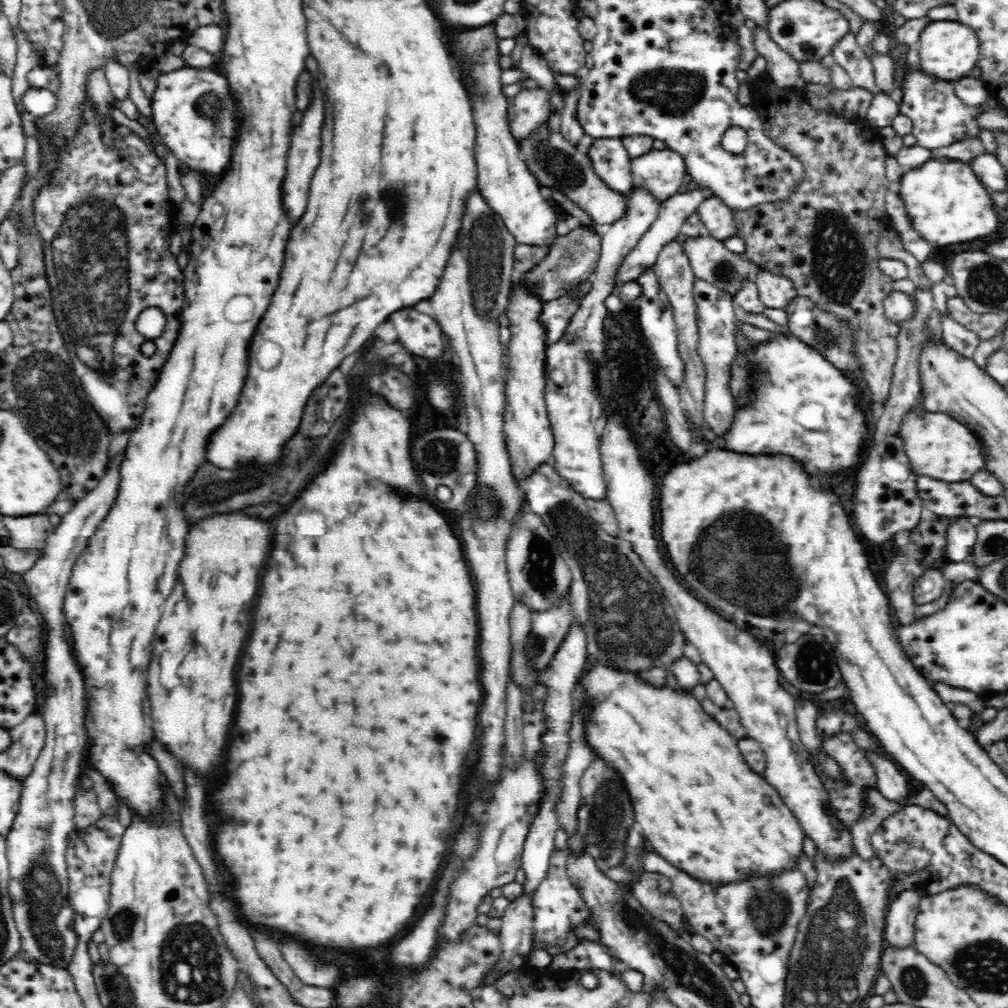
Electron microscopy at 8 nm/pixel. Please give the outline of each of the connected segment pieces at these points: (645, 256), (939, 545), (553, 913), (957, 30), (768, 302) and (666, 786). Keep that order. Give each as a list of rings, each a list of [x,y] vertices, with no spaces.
[[[700,186],[685,193],[676,193],[670,196],[668,200],[664,200],[658,209],[656,220],[652,223],[652,226],[650,226],[650,230],[640,238],[640,242],[638,242],[636,248],[626,256],[626,260],[622,262],[622,266],[616,270],[618,274],[616,274],[615,292],[617,292],[617,288],[621,284],[630,281],[636,282],[636,278],[640,278],[642,274],[646,274],[648,268],[653,268],[656,264],[658,254],[660,254],[660,250],[662,250],[666,244],[670,244],[670,242],[674,242],[674,240],[680,240],[680,237],[682,237],[682,224],[686,222],[686,219],[691,214],[697,212],[698,206],[700,206],[706,198],[710,197],[714,197],[712,189]]]
[[[934,515],[930,519],[921,520],[912,532],[906,534],[906,537],[902,534],[896,536],[895,540],[900,550],[884,576],[884,584],[886,584],[885,593],[894,608],[894,618],[896,617],[898,624],[907,625],[916,619],[918,608],[913,602],[912,594],[918,579],[926,570],[934,568],[938,562],[947,561],[946,536],[948,536],[951,520],[952,518]]]
[[[554,850],[553,856],[550,857],[550,871],[548,875],[536,890],[531,892],[531,905],[533,908],[532,921],[532,940],[534,945],[542,945],[542,947],[558,947],[559,949],[566,944],[570,930],[578,926],[590,917],[590,910],[585,905],[584,899],[580,896],[566,877],[566,859],[569,850],[559,852]]]
[[[938,20],[938,22],[930,22],[921,32],[917,45],[922,68],[940,80],[956,81],[960,78],[966,78],[971,74],[974,66],[978,65],[980,54],[978,42],[976,33],[958,21]]]
[[[760,270],[754,283],[764,308],[782,310],[797,296],[793,282],[790,282],[789,278],[772,274],[767,270]]]
[[[610,668],[590,670],[582,681],[584,681],[586,693],[590,697],[590,702],[586,704],[588,705],[586,739],[594,747],[594,750],[602,756],[602,760],[606,761],[608,765],[618,768],[620,770],[618,773],[624,776],[628,793],[632,796],[635,823],[643,831],[643,837],[652,851],[664,858],[678,871],[693,876],[700,883],[718,884],[718,887],[738,883],[740,880],[746,880],[748,876],[780,876],[782,870],[790,871],[792,867],[798,867],[800,858],[805,854],[803,843],[806,838],[798,820],[792,815],[778,791],[765,779],[764,775],[759,775],[747,765],[741,750],[738,748],[737,740],[725,727],[720,726],[715,720],[710,720],[707,713],[704,714],[704,710],[700,708],[695,696],[692,698],[690,694],[676,694],[670,688],[656,690],[648,684],[646,686],[640,684],[638,678],[632,674],[620,674],[620,672],[610,670]]]

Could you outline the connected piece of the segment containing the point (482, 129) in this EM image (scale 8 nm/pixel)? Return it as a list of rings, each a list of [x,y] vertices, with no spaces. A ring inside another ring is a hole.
[[[486,25],[476,28],[456,27],[448,29],[446,27],[445,44],[449,50],[455,70],[460,76],[460,82],[465,88],[471,88],[471,105],[473,106],[473,119],[477,128],[474,152],[477,164],[477,186],[478,192],[486,198],[490,208],[498,214],[503,220],[506,228],[515,236],[515,240],[520,244],[552,244],[557,233],[556,225],[558,224],[557,215],[551,205],[551,199],[543,195],[542,183],[538,181],[530,172],[525,160],[520,158],[519,141],[512,136],[510,123],[508,123],[508,102],[509,99],[504,93],[504,84],[500,81],[502,78],[502,67],[500,67],[500,53],[498,49],[498,38],[496,25]]]

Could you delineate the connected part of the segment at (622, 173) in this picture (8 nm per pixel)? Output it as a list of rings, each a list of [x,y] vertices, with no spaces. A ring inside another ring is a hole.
[[[596,139],[587,150],[596,174],[608,187],[629,194],[632,186],[631,157],[620,139]]]

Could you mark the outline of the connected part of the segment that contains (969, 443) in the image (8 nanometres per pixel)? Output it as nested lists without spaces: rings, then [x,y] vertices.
[[[911,409],[900,421],[899,438],[917,478],[956,483],[970,481],[975,473],[985,469],[985,453],[977,435],[952,415]]]

